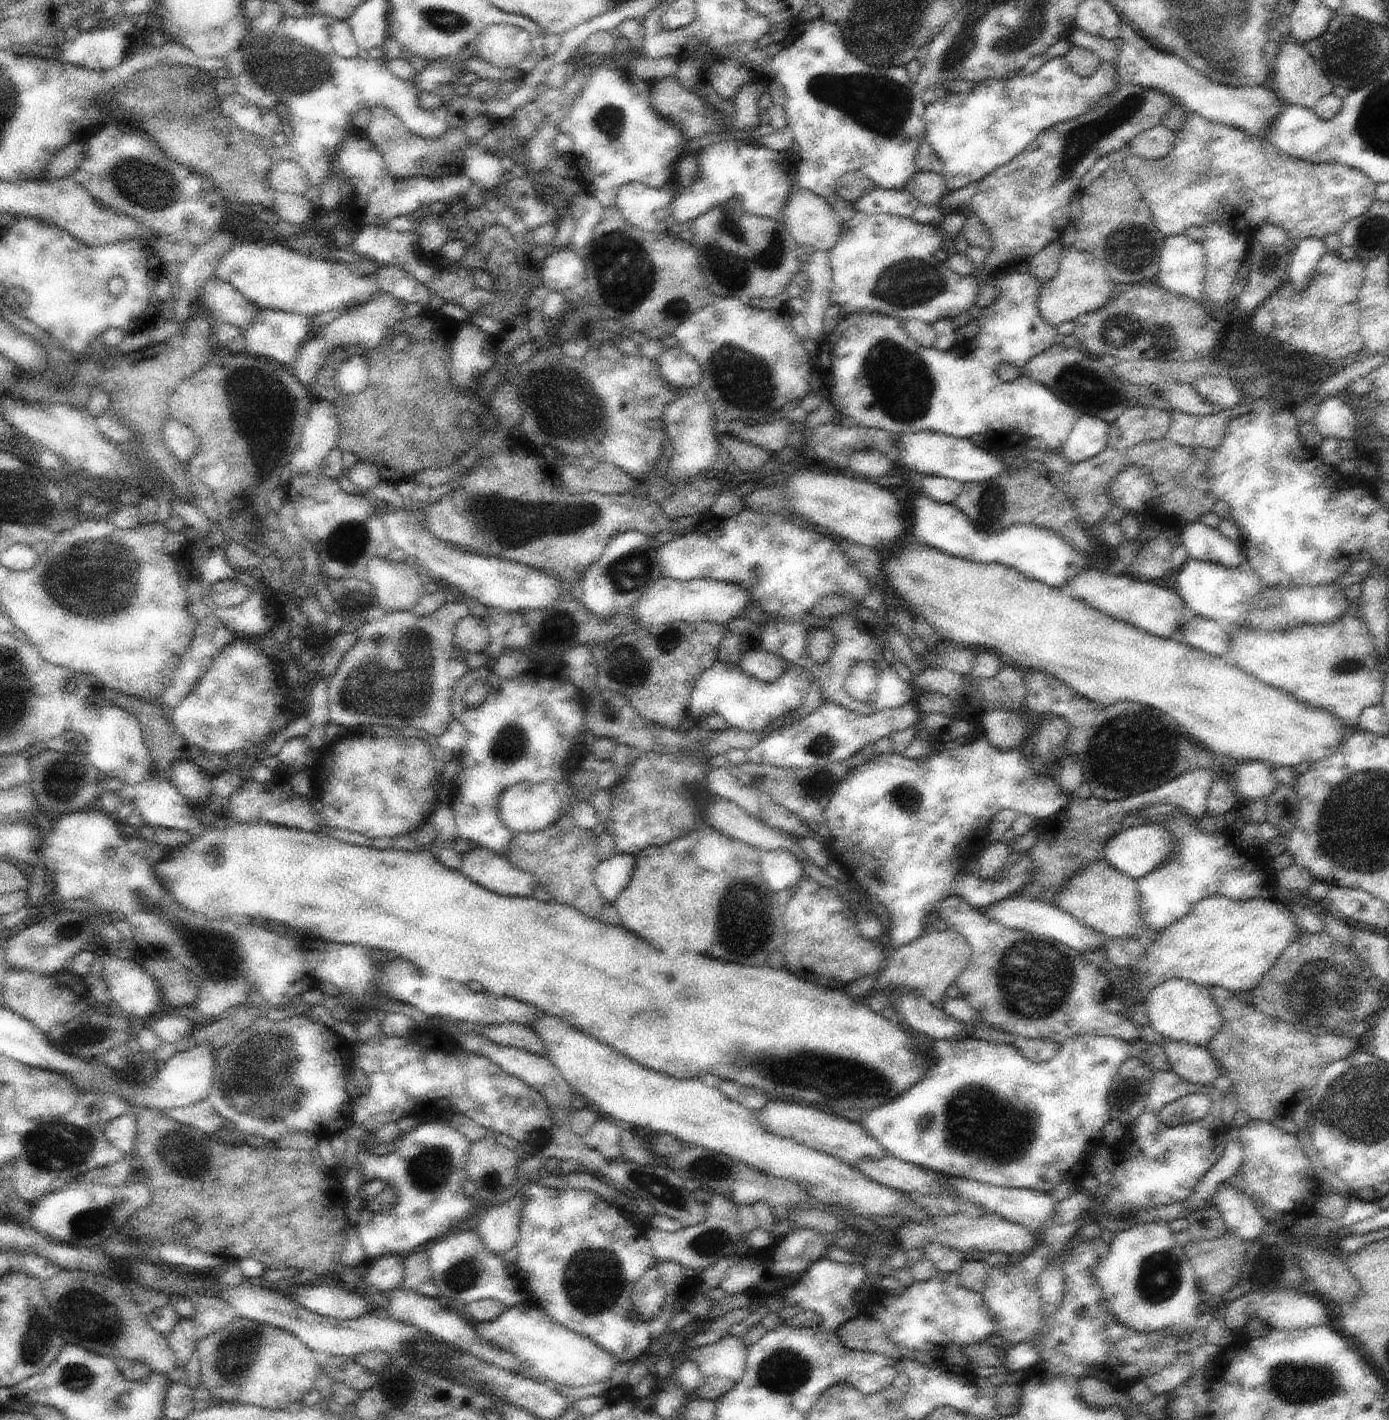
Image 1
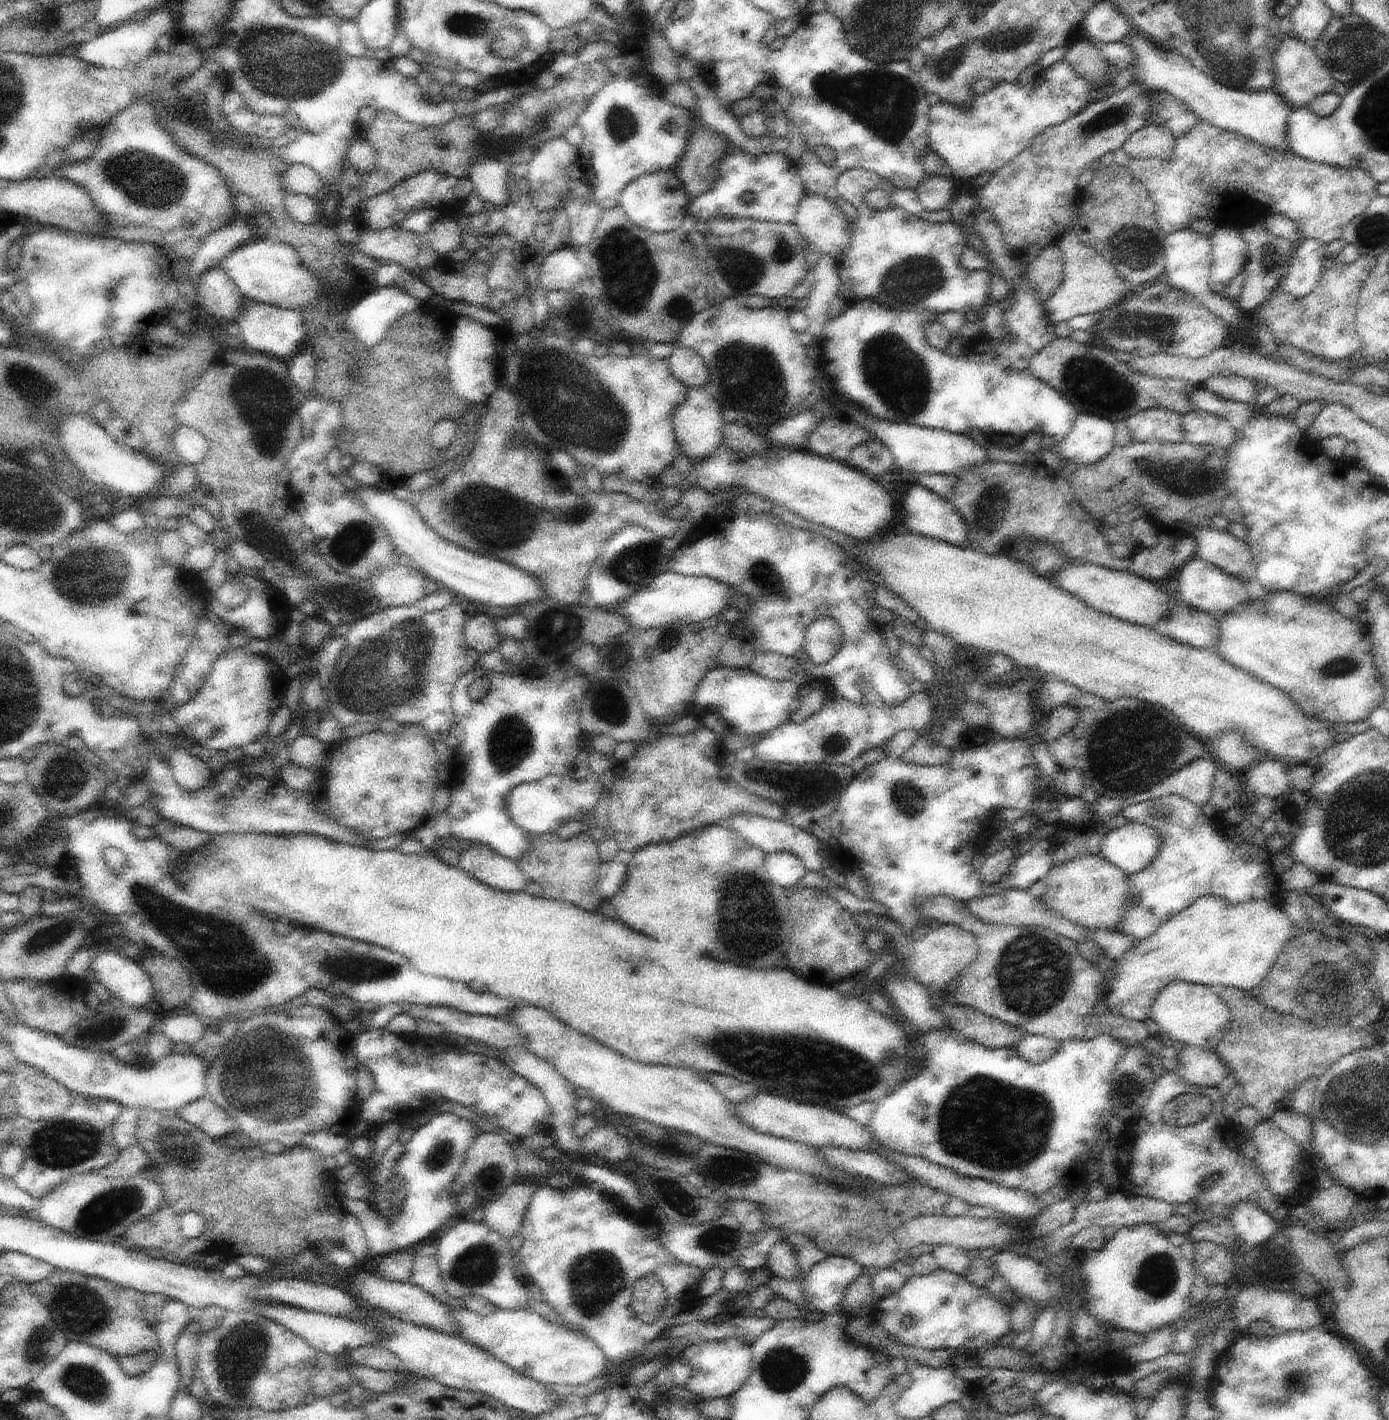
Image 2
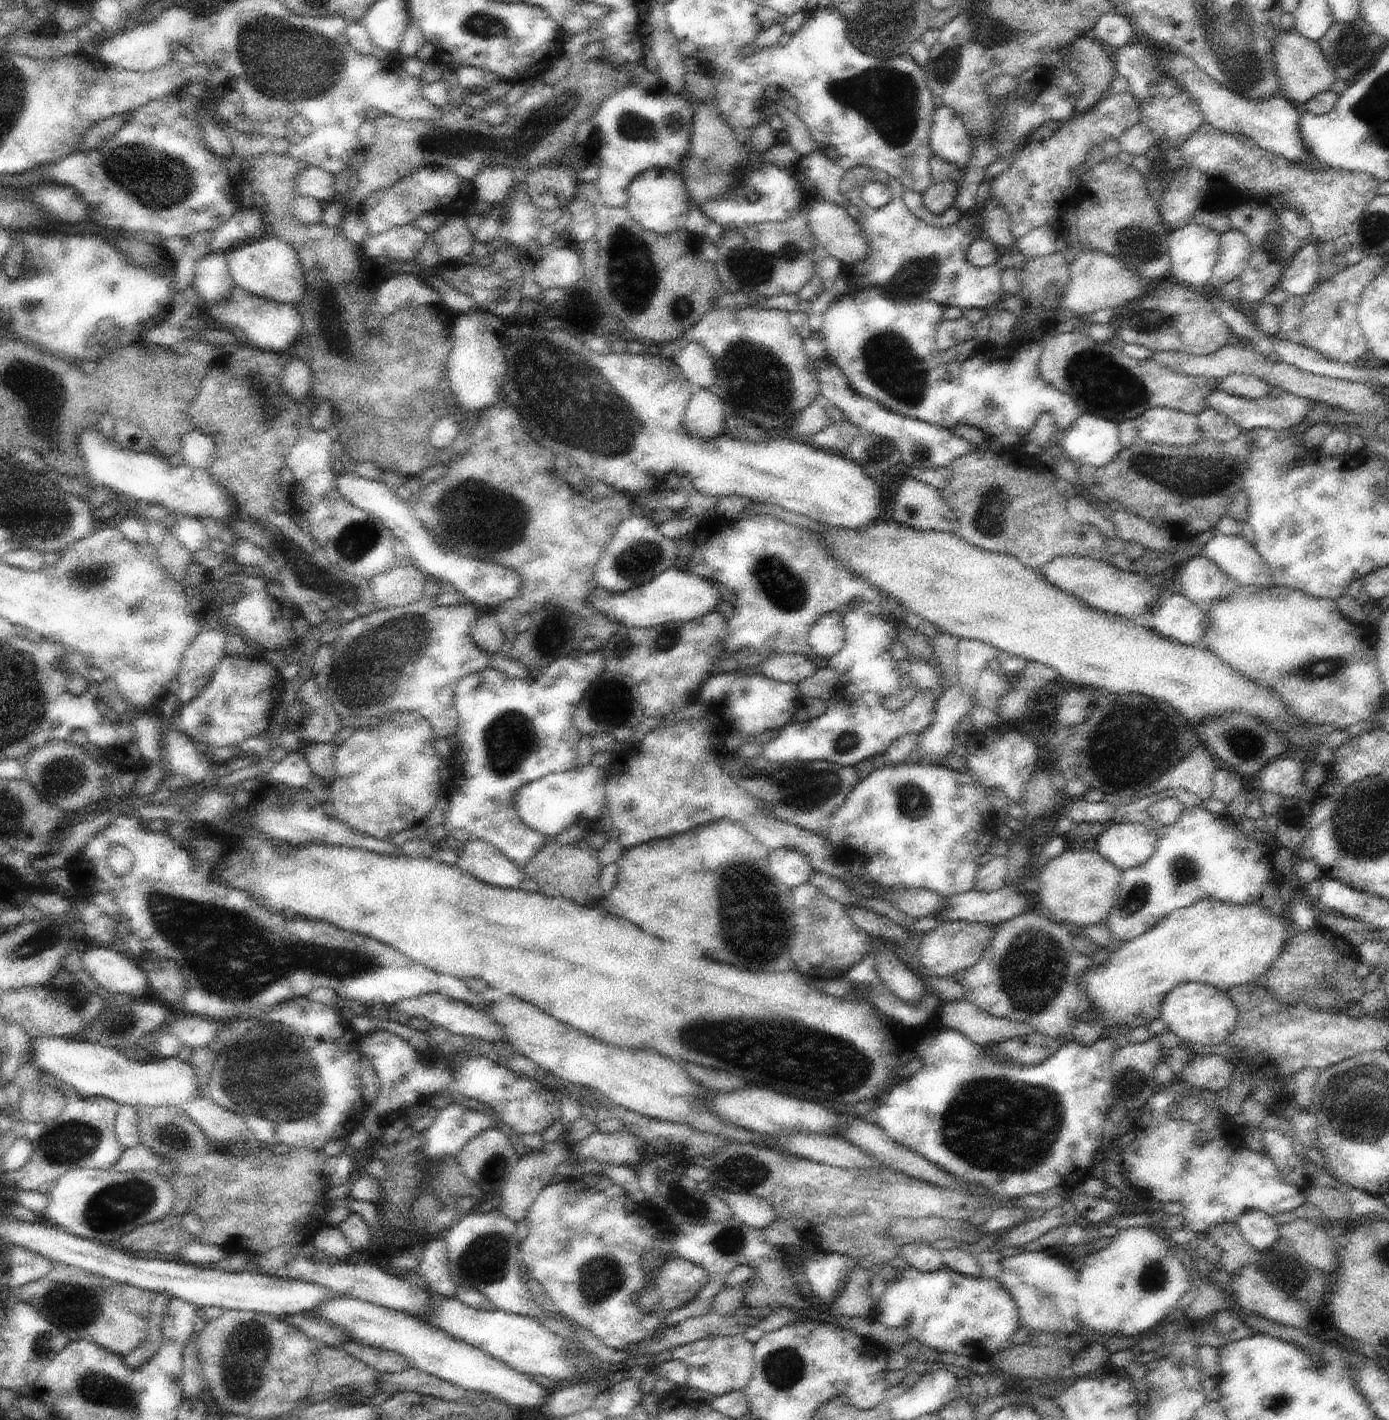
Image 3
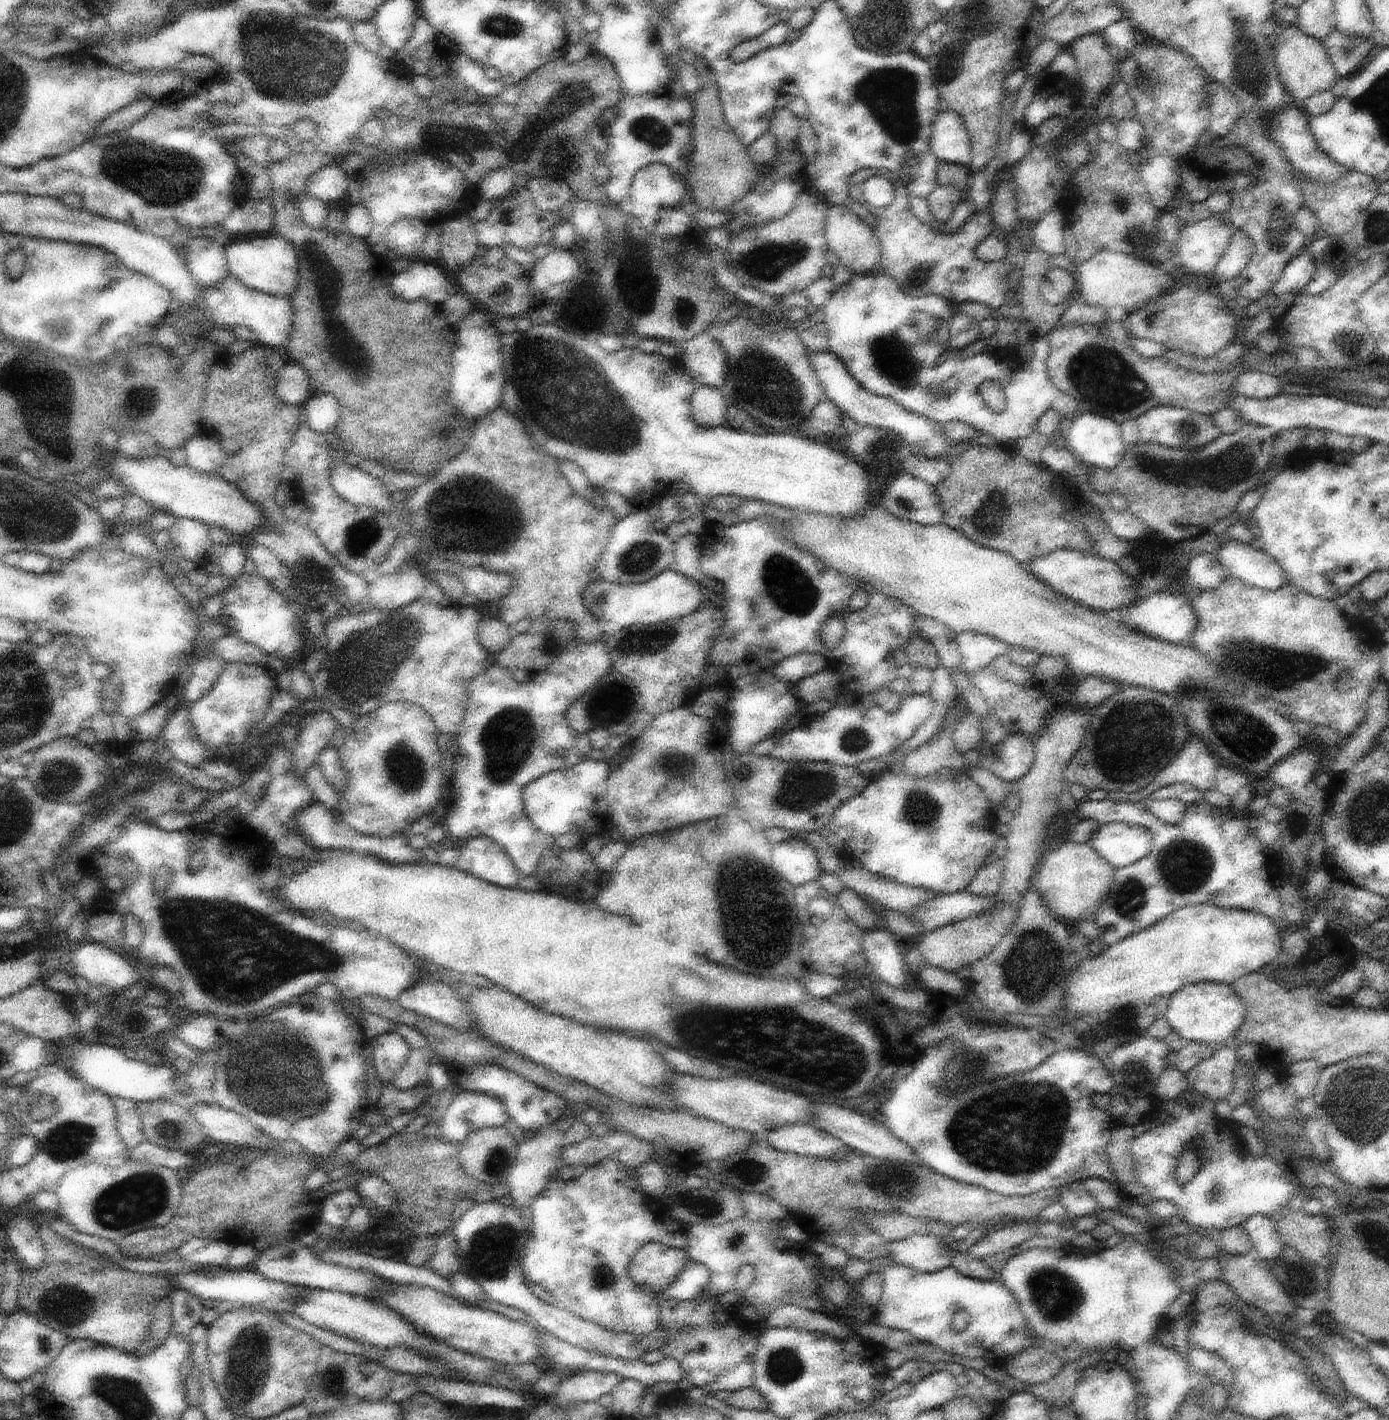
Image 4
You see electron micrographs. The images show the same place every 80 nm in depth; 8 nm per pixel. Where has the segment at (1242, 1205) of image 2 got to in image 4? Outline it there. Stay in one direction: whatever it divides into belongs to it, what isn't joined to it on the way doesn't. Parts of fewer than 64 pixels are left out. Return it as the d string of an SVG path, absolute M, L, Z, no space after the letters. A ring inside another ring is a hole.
M1256 1213L1243 1225L1261 1259L1274 1263L1284 1254L1286 1244L1281 1239L1271 1216Z

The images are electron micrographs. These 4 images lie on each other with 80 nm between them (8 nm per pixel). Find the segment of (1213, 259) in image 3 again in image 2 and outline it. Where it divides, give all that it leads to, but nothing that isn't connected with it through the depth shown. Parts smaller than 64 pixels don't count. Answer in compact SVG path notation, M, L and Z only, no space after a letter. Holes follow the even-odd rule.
M1190 227L1170 233L1165 238L1165 274L1169 283L1180 290L1192 293L1204 306L1207 306L1216 316L1220 316L1230 324L1242 330L1242 313L1240 306L1216 294L1209 285L1213 265L1213 246L1210 235L1200 233Z

